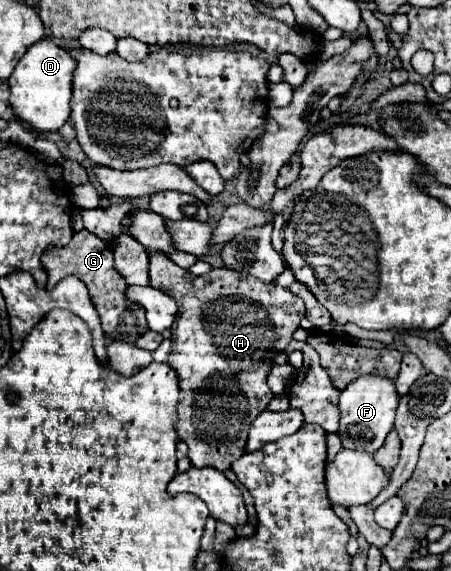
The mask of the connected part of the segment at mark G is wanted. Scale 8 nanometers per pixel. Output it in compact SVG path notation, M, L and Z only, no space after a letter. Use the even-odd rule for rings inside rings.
M80 230L72 236L68 246L46 248L42 254L42 266L48 272L48 284L46 284L48 290L52 290L58 280L62 280L64 276L70 276L70 274L74 274L82 282L86 282L92 302L98 308L98 314L102 320L102 330L108 336L112 336L114 340L124 340L124 342L134 344L140 338L140 334L144 334L148 330L146 318L142 314L142 306L138 306L136 302L130 302L126 298L128 284L122 278L122 274L118 274L118 270L114 270L114 250L112 250L110 242L98 238L96 234L92 234L88 230Z

